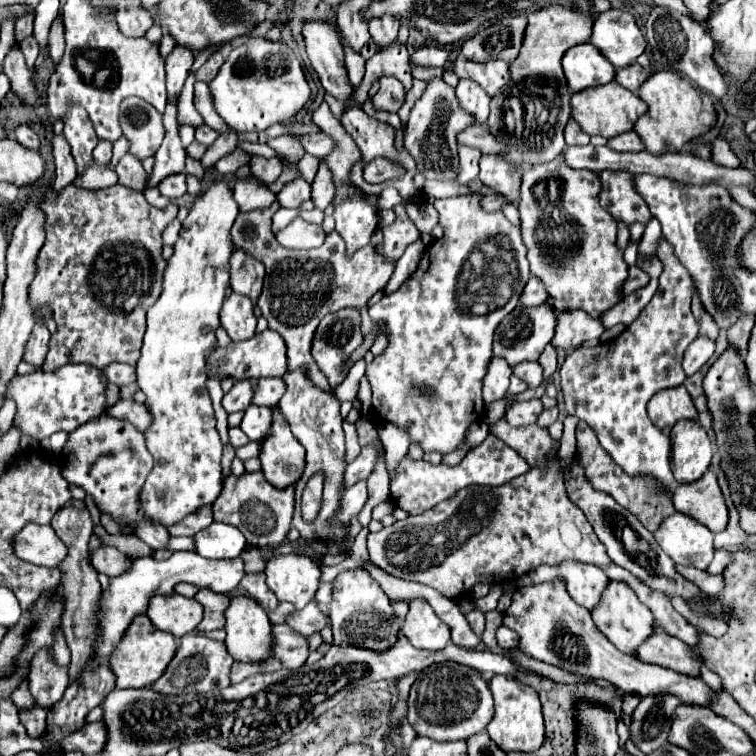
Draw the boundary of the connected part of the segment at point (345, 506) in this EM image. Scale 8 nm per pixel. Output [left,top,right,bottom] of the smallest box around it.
[336,481,368,525]

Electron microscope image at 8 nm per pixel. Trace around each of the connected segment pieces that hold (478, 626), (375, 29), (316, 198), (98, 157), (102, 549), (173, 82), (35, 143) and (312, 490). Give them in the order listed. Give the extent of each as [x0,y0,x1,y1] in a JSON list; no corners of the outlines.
[[466,609,484,635],[370,15,400,49],[311,164,335,210],[94,141,112,165],[92,545,132,577],[166,47,192,99],[14,125,40,149],[304,475,324,523]]

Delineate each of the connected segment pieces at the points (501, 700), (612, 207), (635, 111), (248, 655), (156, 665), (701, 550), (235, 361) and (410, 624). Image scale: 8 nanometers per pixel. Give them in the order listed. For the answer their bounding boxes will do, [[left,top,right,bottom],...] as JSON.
[[486,675,544,753],[598,171,652,225],[572,81,648,139],[226,599,272,663],[110,615,176,689],[654,513,714,569],[206,331,288,381],[402,599,450,651]]

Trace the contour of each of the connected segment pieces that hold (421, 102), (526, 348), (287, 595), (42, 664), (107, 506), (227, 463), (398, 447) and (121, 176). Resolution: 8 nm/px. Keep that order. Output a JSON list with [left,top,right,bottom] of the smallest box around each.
[[404,79,476,181],[494,301,558,365],[266,555,320,607],[30,649,70,707],[60,413,168,549],[222,443,236,479],[378,423,410,469],[116,153,146,191]]

